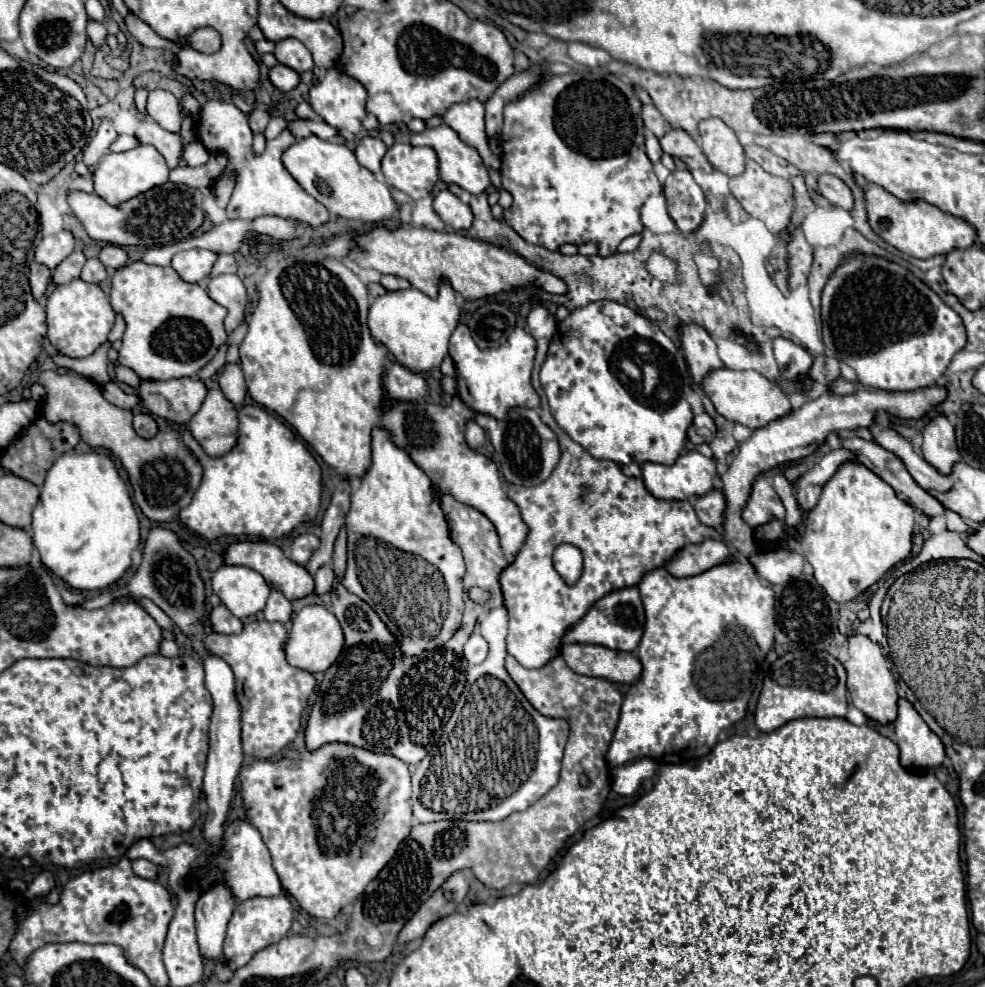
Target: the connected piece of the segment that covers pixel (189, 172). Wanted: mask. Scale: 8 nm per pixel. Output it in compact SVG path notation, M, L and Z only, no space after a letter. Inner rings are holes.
M210 155L210 161L202 167L176 167L170 171L170 183L190 185L192 189L206 189L216 183L226 167L222 155Z

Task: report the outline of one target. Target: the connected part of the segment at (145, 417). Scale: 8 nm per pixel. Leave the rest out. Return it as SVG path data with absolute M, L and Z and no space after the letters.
M138 413L138 415L134 415L134 429L136 429L136 433L138 433L140 437L144 437L144 439L150 439L150 437L154 437L154 435L158 433L158 427L156 427L154 419L152 419L148 413Z

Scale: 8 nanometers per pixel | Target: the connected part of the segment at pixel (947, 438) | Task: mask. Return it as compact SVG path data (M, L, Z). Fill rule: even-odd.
M936 415L924 427L924 441L922 441L922 455L924 459L934 465L940 473L950 473L952 465L960 461L960 453L956 449L954 427L944 415Z

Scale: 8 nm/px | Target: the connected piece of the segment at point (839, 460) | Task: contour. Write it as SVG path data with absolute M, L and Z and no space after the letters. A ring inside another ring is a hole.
M834 449L826 453L812 469L808 469L804 475L800 475L794 485L794 497L798 501L800 511L810 511L818 503L822 487L828 483L828 479L834 475L834 471L848 459L854 459L854 455L846 449Z

